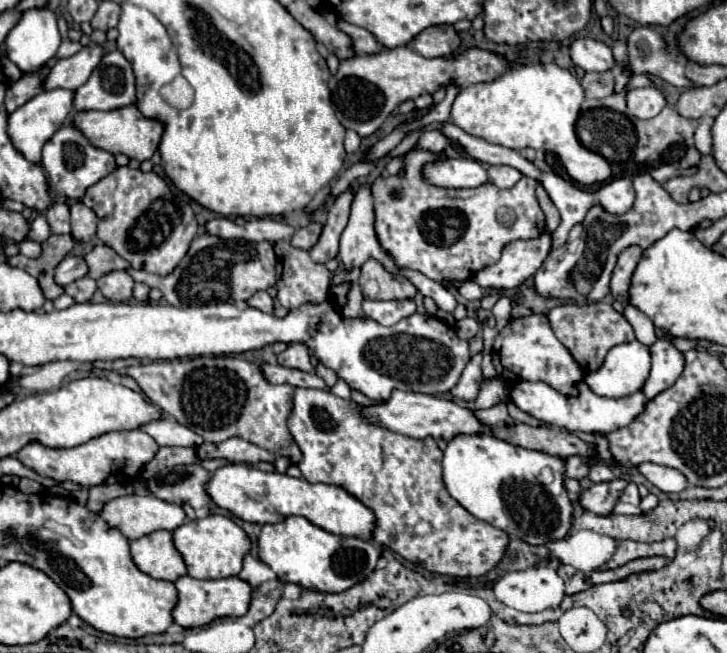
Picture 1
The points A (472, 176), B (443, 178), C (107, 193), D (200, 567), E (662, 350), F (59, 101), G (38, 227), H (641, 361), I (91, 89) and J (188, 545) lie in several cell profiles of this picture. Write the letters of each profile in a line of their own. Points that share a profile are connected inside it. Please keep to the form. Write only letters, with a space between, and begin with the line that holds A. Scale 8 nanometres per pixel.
A B
C
D J
E
F
G
H
I

